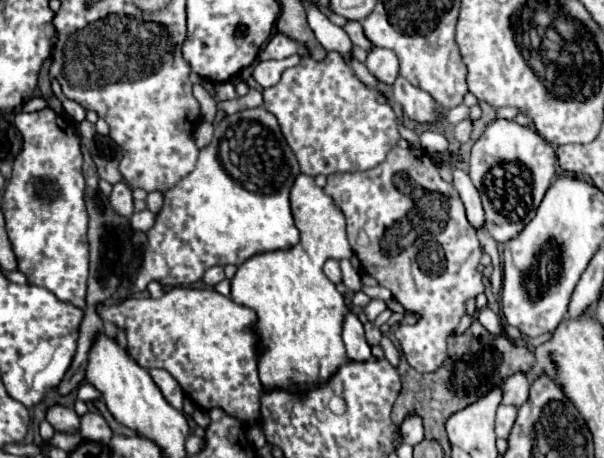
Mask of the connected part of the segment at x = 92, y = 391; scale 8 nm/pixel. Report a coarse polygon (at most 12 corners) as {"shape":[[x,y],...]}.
{"shape":[[87,383],[80,385],[77,398],[94,401],[100,392]]}

